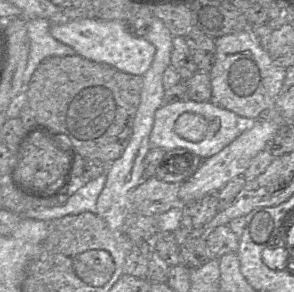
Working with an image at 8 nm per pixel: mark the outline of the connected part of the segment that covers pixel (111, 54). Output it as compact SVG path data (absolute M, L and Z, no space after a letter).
M95 17L72 21L52 21L50 34L59 42L73 48L77 55L85 59L96 63L105 63L136 76L143 76L148 71L156 53L156 48L146 38L134 37L127 32L124 22L101 20Z

